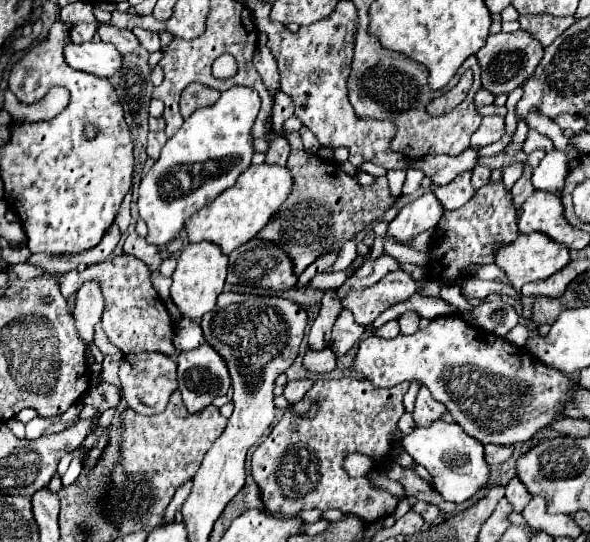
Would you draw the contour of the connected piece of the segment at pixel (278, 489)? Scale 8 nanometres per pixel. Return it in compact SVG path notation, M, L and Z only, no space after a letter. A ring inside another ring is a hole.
M319 379L315 387L293 407L295 415L283 415L269 437L261 441L251 459L255 483L263 489L263 503L275 513L297 515L305 509L339 509L361 517L365 523L389 517L395 511L395 497L375 489L367 477L353 479L343 471L343 459L349 453L365 453L375 461L387 461L393 447L397 421L405 413L403 395L409 383L381 389L367 379ZM311 405L317 405L313 419L303 417Z

